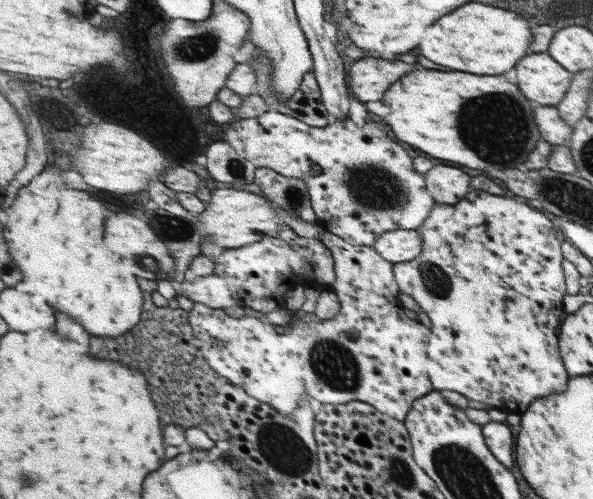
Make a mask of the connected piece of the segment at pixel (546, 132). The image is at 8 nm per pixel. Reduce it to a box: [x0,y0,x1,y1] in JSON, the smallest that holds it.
[535,105,572,146]

